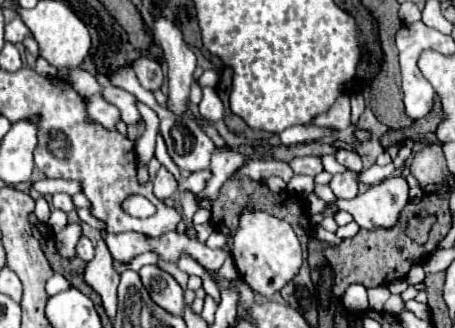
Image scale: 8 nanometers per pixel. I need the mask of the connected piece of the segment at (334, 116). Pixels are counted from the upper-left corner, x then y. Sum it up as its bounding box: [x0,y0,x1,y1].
[311,95,351,129]

